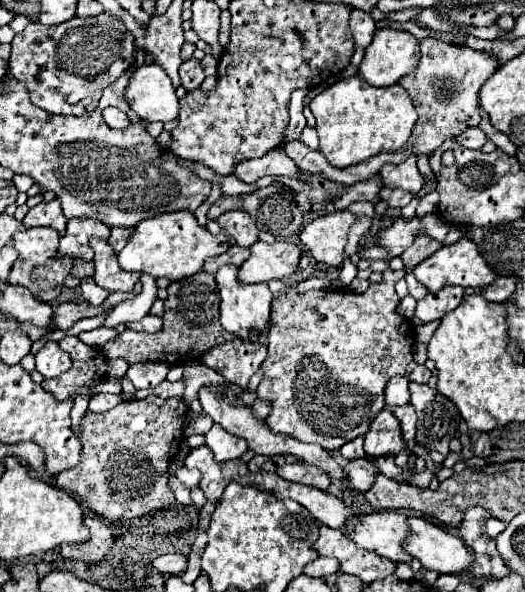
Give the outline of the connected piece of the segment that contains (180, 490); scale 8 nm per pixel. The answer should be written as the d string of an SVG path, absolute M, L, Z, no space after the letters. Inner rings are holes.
M171 474L171 490L173 490L177 502L187 504L187 506L195 506L193 500L191 500L191 496L189 496L189 488L187 488L185 484L181 484L181 482L177 480L177 476L173 476L173 474Z

